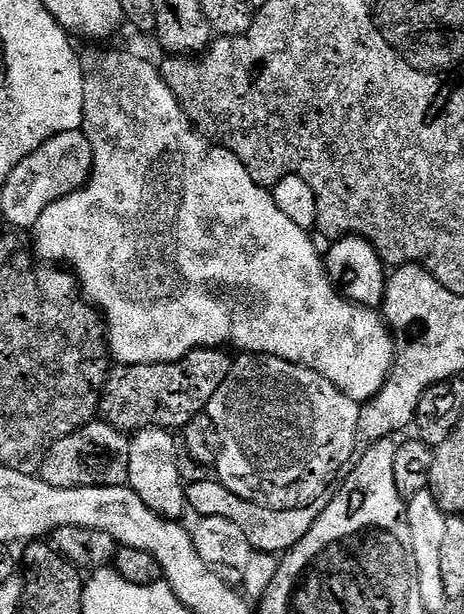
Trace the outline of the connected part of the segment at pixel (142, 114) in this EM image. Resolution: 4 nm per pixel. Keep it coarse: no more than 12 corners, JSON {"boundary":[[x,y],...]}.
{"boundary":[[79,54],[91,178],[33,228],[124,366],[360,404],[395,340],[160,67]]}

